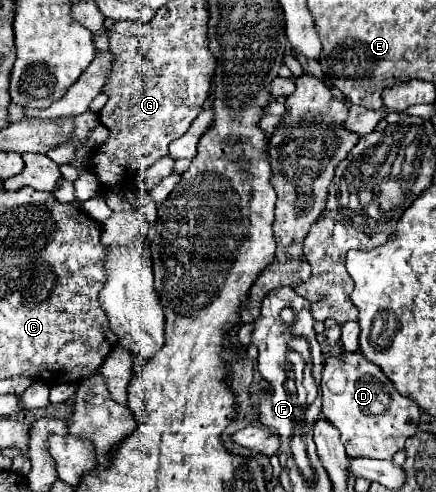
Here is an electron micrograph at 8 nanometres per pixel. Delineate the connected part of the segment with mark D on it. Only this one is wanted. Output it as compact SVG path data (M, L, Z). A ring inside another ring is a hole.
M360 352L346 354L338 364L324 366L322 416L338 428L348 458L392 460L392 456L404 448L404 442L418 430L420 412L420 406L400 396L382 370Z

